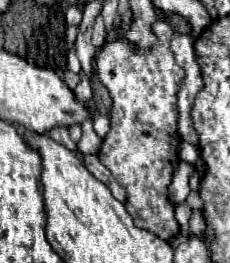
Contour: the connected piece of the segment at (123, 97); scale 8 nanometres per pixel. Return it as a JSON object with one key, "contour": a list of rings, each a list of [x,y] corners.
{"contour":[[[164,20],[152,24],[156,42],[144,50],[138,42],[130,42],[126,34],[106,42],[96,58],[96,76],[108,88],[112,98],[110,132],[100,148],[100,162],[114,174],[118,184],[128,192],[126,210],[132,214],[138,228],[150,230],[162,240],[170,240],[180,232],[174,218],[174,202],[168,196],[168,186],[180,164],[180,134],[178,134],[178,90],[184,82],[184,68],[176,64],[170,50],[174,30]]]}

